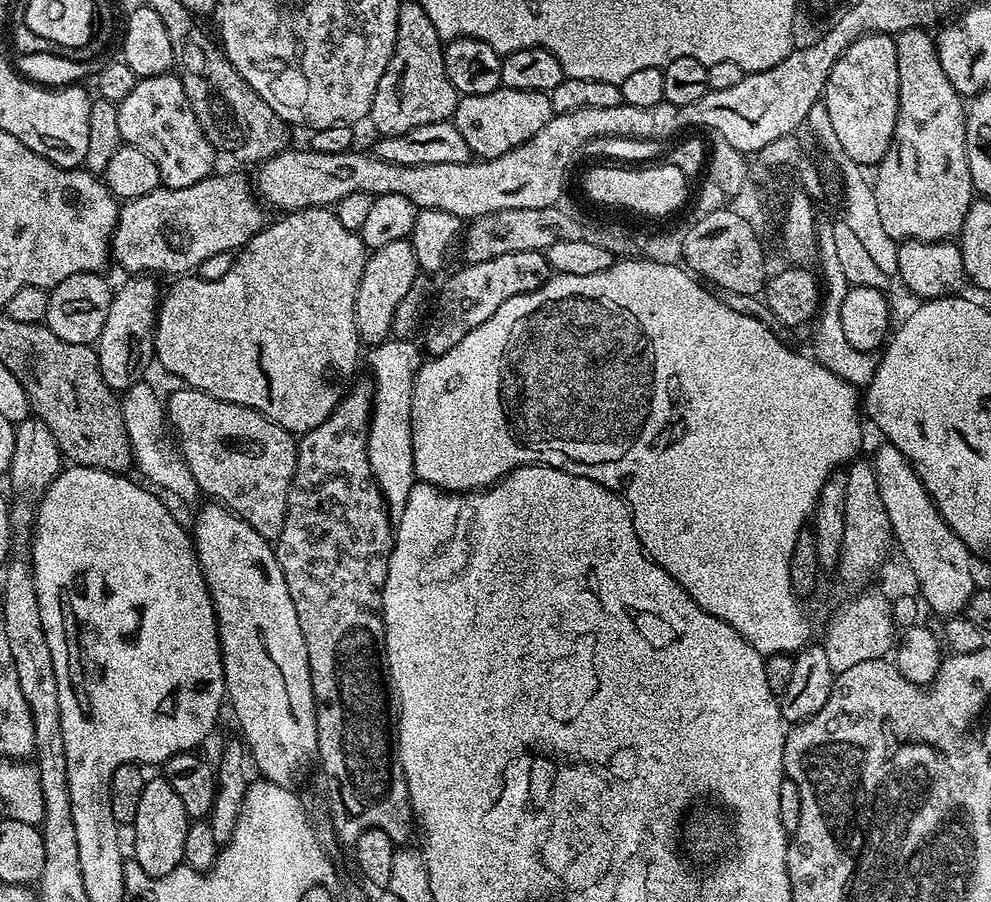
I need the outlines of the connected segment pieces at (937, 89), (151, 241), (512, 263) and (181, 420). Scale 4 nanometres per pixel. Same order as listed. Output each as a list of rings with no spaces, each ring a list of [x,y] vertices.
[[[911,28],[901,32],[895,37],[896,49],[898,50],[898,118],[894,126],[894,134],[886,154],[875,165],[875,178],[871,181],[875,201],[878,202],[879,220],[882,221],[883,229],[889,234],[892,240],[903,242],[906,240],[952,240],[959,237],[960,227],[966,218],[966,210],[974,199],[974,189],[970,178],[970,162],[966,162],[966,122],[964,114],[966,111],[965,101],[960,93],[954,90],[950,78],[946,78],[946,70],[942,70],[942,62],[938,58],[938,50],[933,33],[928,30]]]
[[[213,174],[202,182],[194,182],[194,186],[161,186],[150,194],[142,194],[142,198],[125,200],[119,205],[116,228],[112,232],[110,256],[115,263],[117,260],[128,274],[169,272],[172,278],[181,274],[192,274],[199,269],[202,262],[206,262],[206,258],[210,258],[210,254],[235,253],[243,248],[250,237],[265,227],[263,210],[265,211],[249,177],[247,180],[244,176]]]
[[[522,250],[518,253],[501,254],[486,262],[465,263],[435,293],[430,304],[430,311],[422,325],[422,348],[429,357],[441,356],[458,346],[470,330],[482,326],[502,302],[518,294],[530,294],[538,290],[553,275],[548,265],[547,255],[543,251]]]
[[[180,386],[177,392],[166,396],[166,424],[169,429],[176,428],[175,443],[197,489],[254,526],[262,538],[269,542],[276,541],[282,534],[282,522],[286,522],[288,491],[296,469],[297,437],[260,412],[238,406],[234,402],[219,400],[202,390],[187,386]]]

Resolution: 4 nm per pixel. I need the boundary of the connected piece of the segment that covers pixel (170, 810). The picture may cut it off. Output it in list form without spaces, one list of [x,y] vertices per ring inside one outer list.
[[[163,778],[145,779],[142,798],[138,801],[138,814],[134,825],[134,831],[136,831],[134,859],[138,862],[138,866],[142,866],[142,870],[146,874],[157,877],[165,876],[170,870],[174,870],[180,864],[185,863],[183,847],[189,825],[190,817],[186,814],[186,806],[182,806],[182,798],[178,798],[178,794],[174,794],[174,789]]]

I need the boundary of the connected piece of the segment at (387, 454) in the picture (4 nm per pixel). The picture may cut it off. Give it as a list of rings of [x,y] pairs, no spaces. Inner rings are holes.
[[[389,338],[375,345],[367,353],[366,364],[372,371],[372,411],[368,422],[368,457],[370,470],[382,498],[388,503],[388,514],[398,518],[410,498],[410,490],[417,484],[414,470],[414,442],[412,441],[412,399],[414,382],[422,363],[422,348],[415,339]]]

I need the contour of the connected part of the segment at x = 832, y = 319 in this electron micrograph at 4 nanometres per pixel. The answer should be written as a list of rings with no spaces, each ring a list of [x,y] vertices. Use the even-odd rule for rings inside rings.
[[[818,258],[822,288],[823,291],[825,288],[826,294],[824,296],[823,293],[822,301],[813,323],[813,326],[815,326],[812,334],[812,356],[818,365],[834,374],[838,374],[844,381],[850,382],[857,388],[866,388],[870,381],[873,380],[879,361],[873,353],[857,350],[846,340],[842,329],[841,306],[848,293],[849,284],[844,277],[842,268],[840,268],[840,262],[836,260],[834,264],[830,264],[828,260],[830,258]]]

